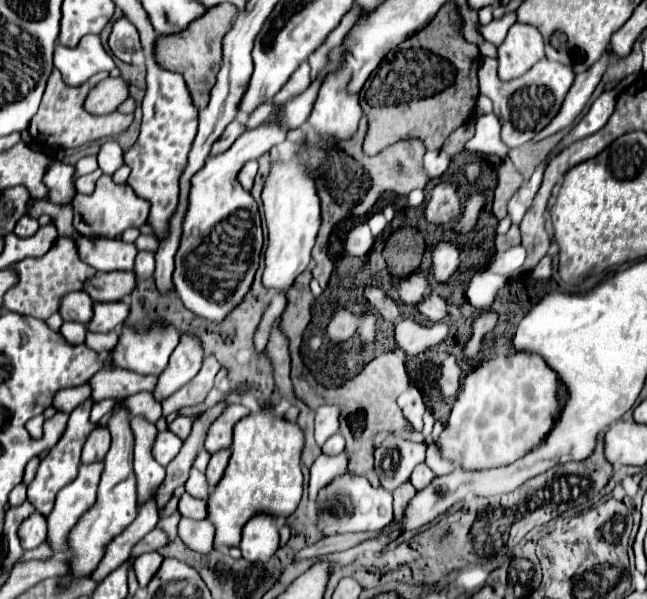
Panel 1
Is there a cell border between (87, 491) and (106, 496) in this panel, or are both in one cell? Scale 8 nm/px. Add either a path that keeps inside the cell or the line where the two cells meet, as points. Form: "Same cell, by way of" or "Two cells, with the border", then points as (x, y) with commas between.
Two cells, with the border (68, 554), (70, 552), (71, 531), (74, 530), (77, 523), (84, 517), (84, 514), (87, 514), (87, 511), (96, 503), (104, 462)

